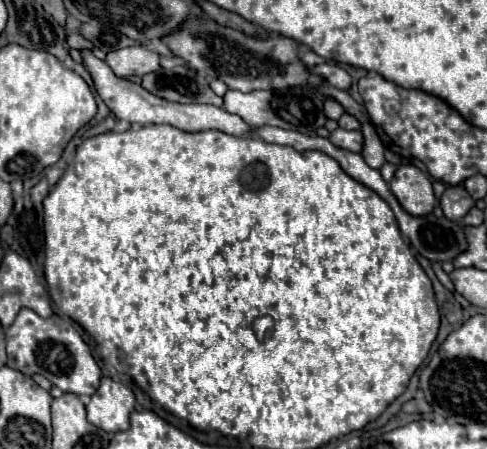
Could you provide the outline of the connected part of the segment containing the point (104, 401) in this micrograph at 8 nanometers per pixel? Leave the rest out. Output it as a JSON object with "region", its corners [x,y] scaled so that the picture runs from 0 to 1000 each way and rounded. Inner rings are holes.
{"region":[[[211,840],[203,866],[179,902],[179,938],[211,960],[257,960],[277,906],[277,880],[257,857]]]}

